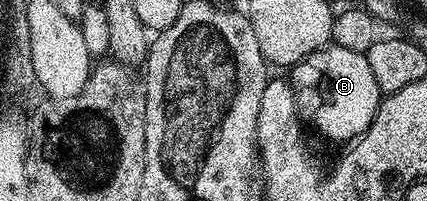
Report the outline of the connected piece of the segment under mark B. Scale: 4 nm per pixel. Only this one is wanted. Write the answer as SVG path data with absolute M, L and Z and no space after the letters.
M335 46L320 48L291 69L290 80L301 93L308 92L310 99L320 100L316 108L316 124L321 134L332 140L355 141L374 122L380 109L382 93L378 82L374 82L368 57L362 52Z

